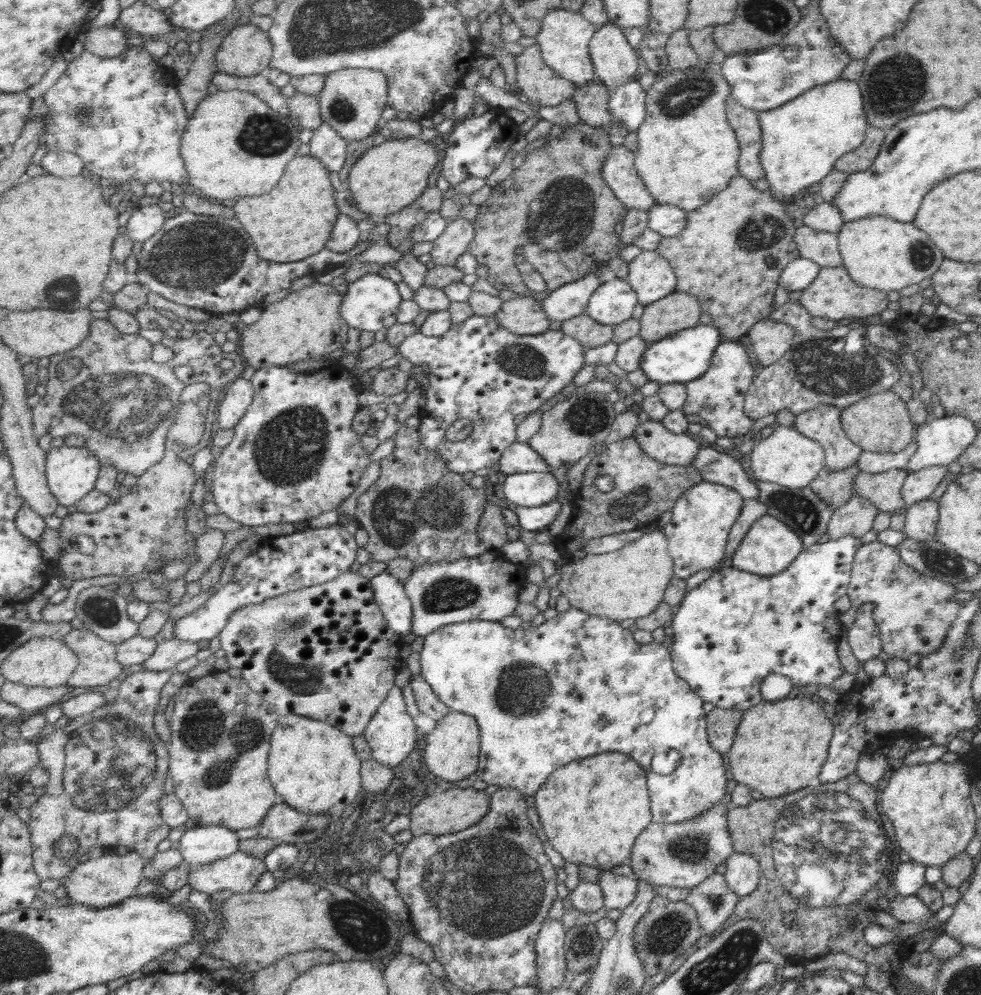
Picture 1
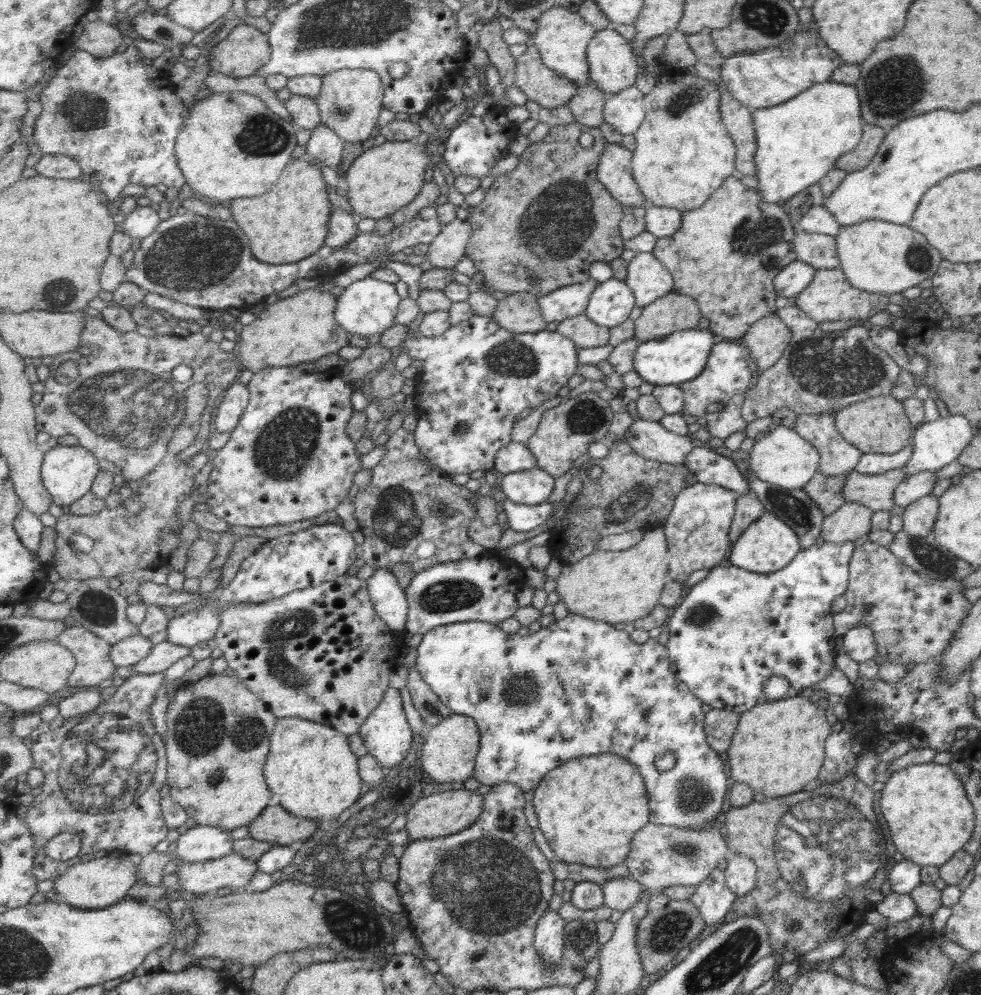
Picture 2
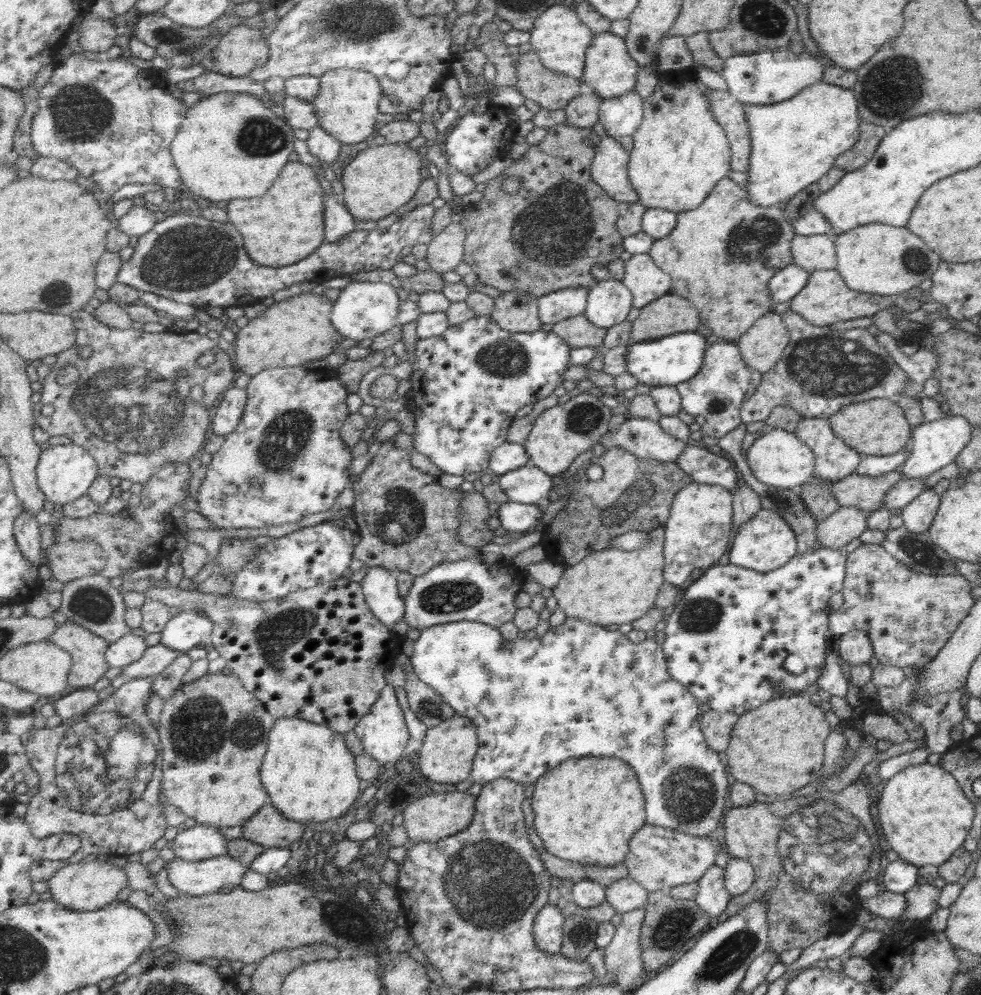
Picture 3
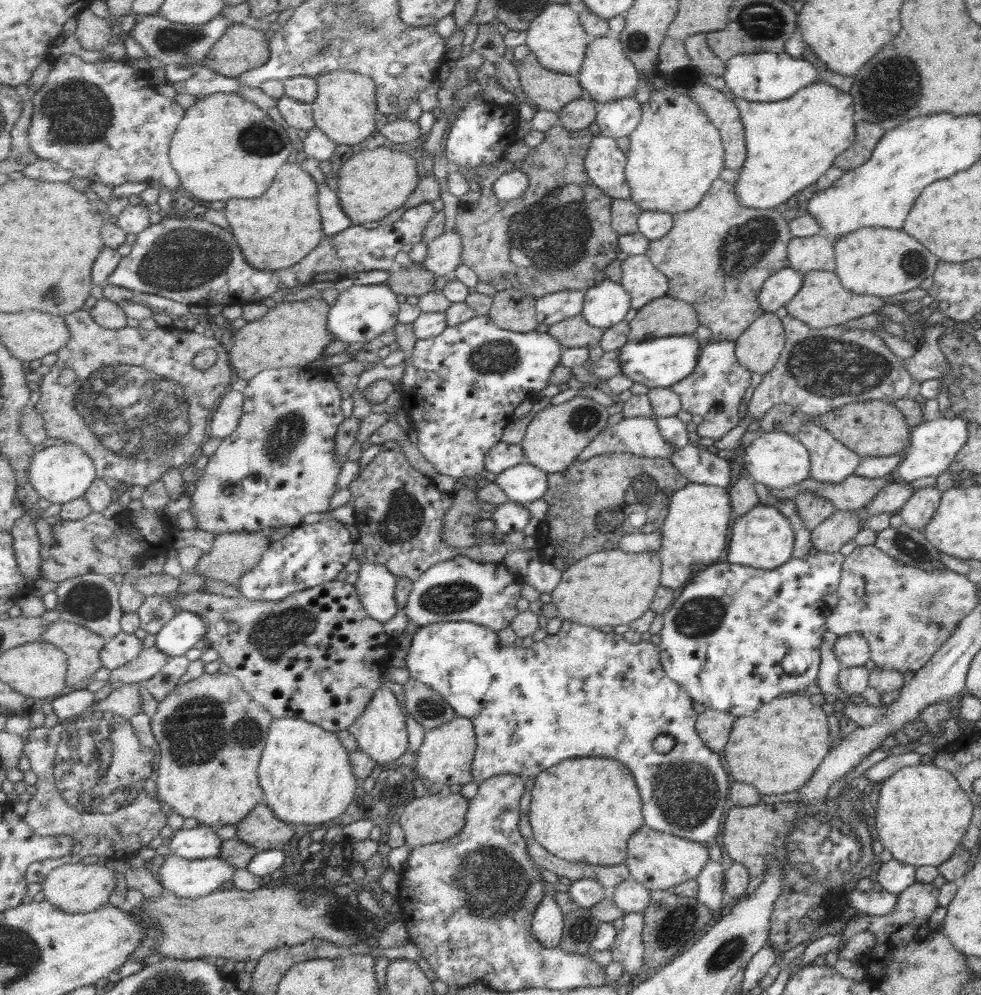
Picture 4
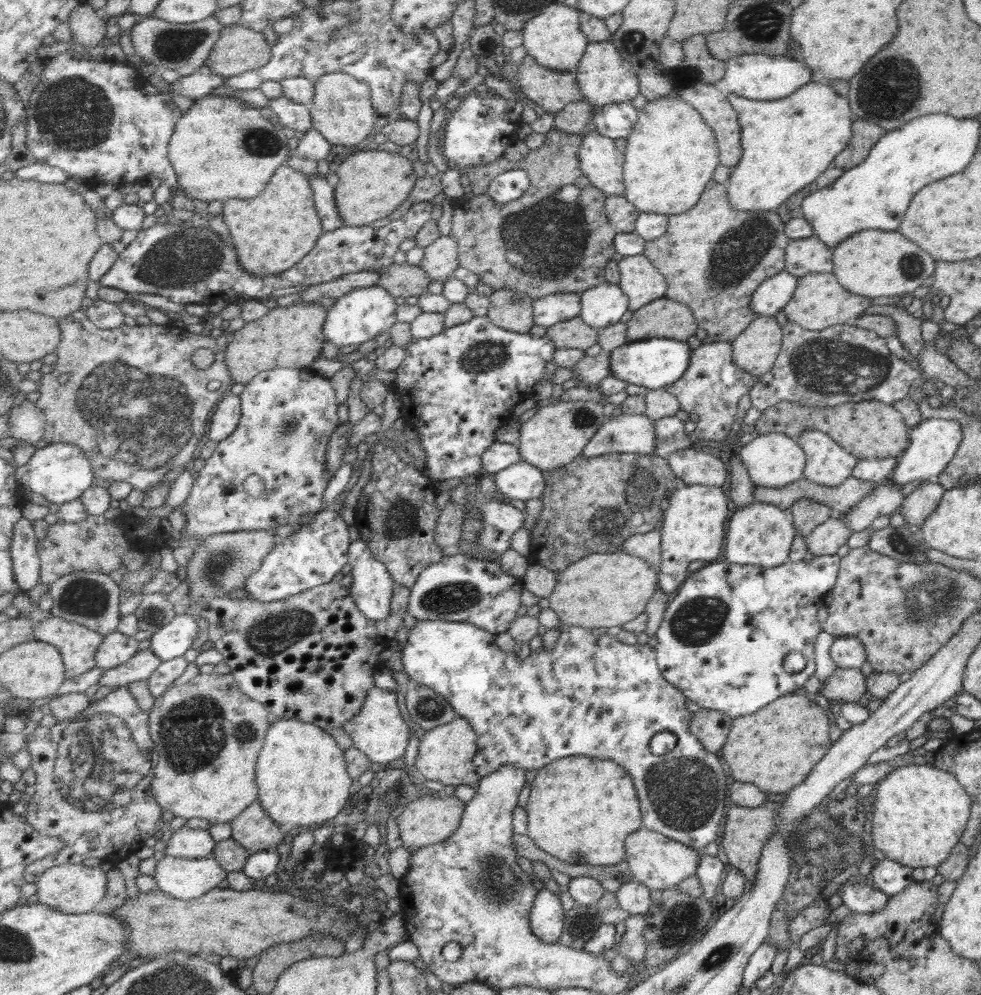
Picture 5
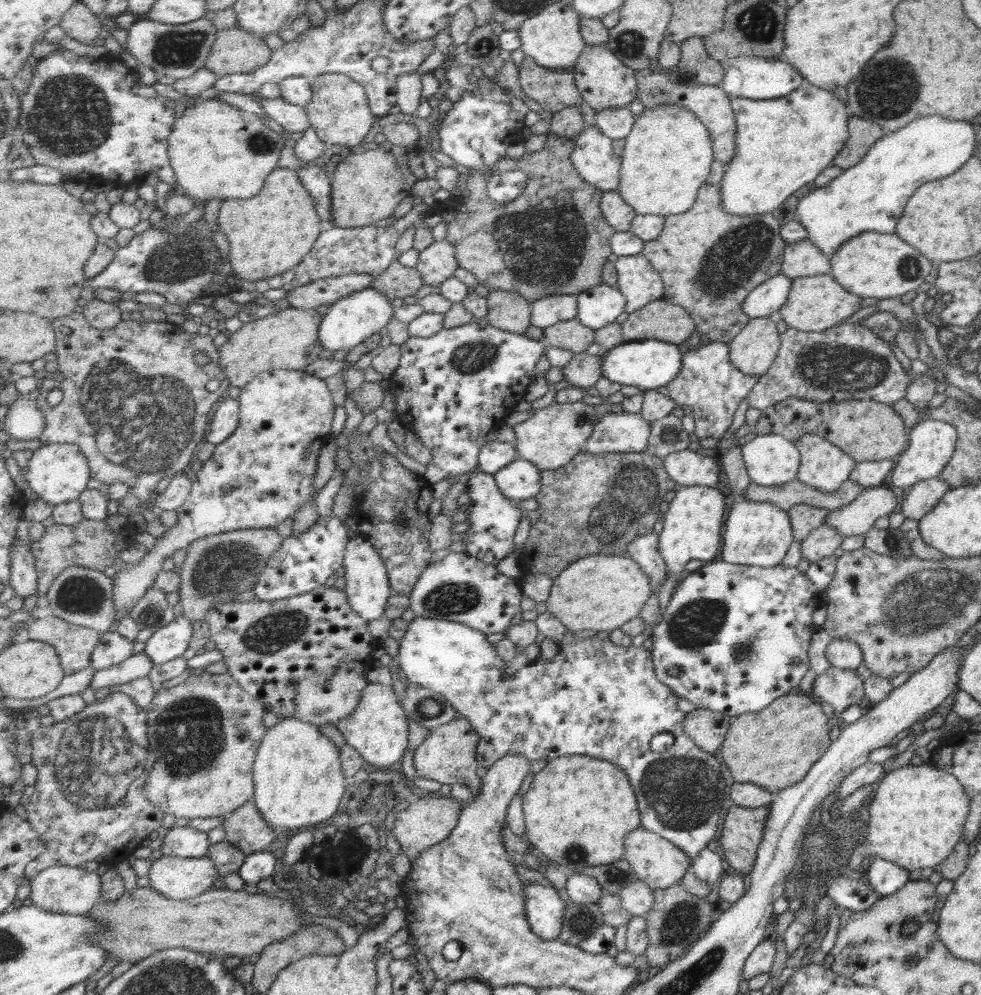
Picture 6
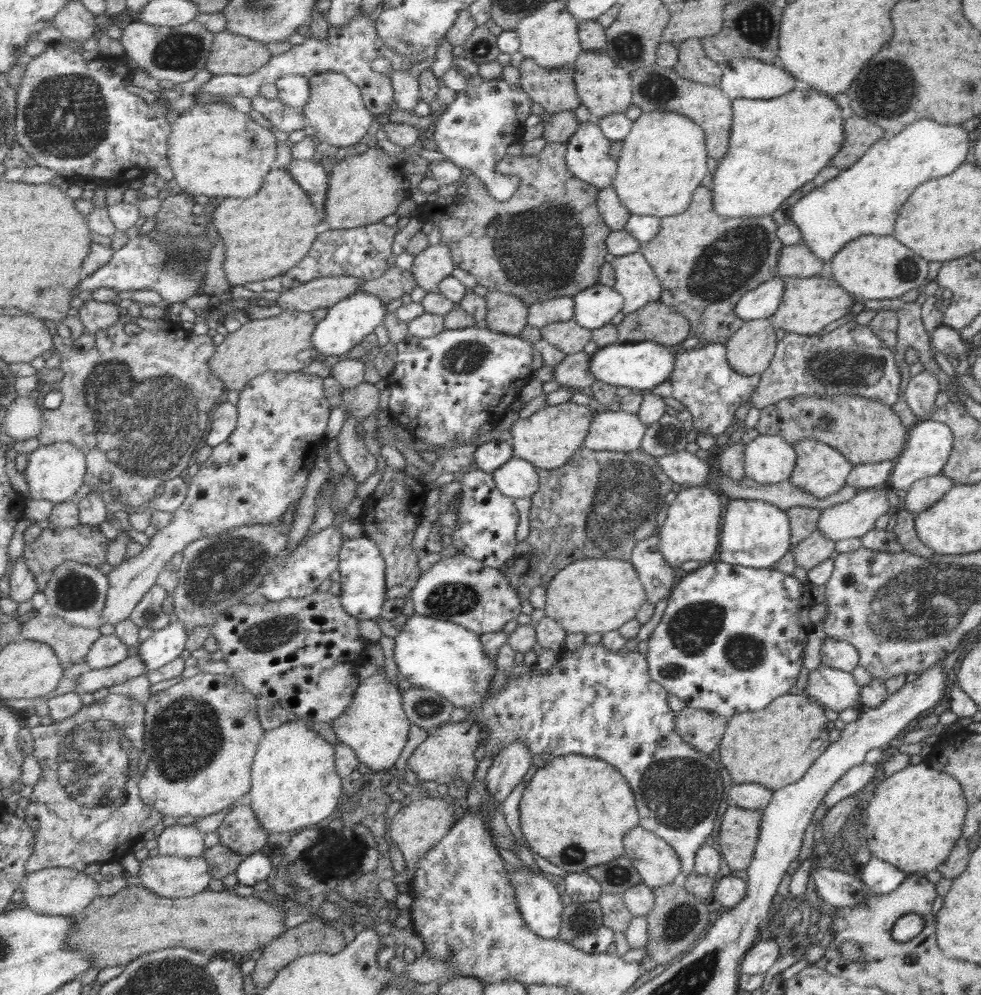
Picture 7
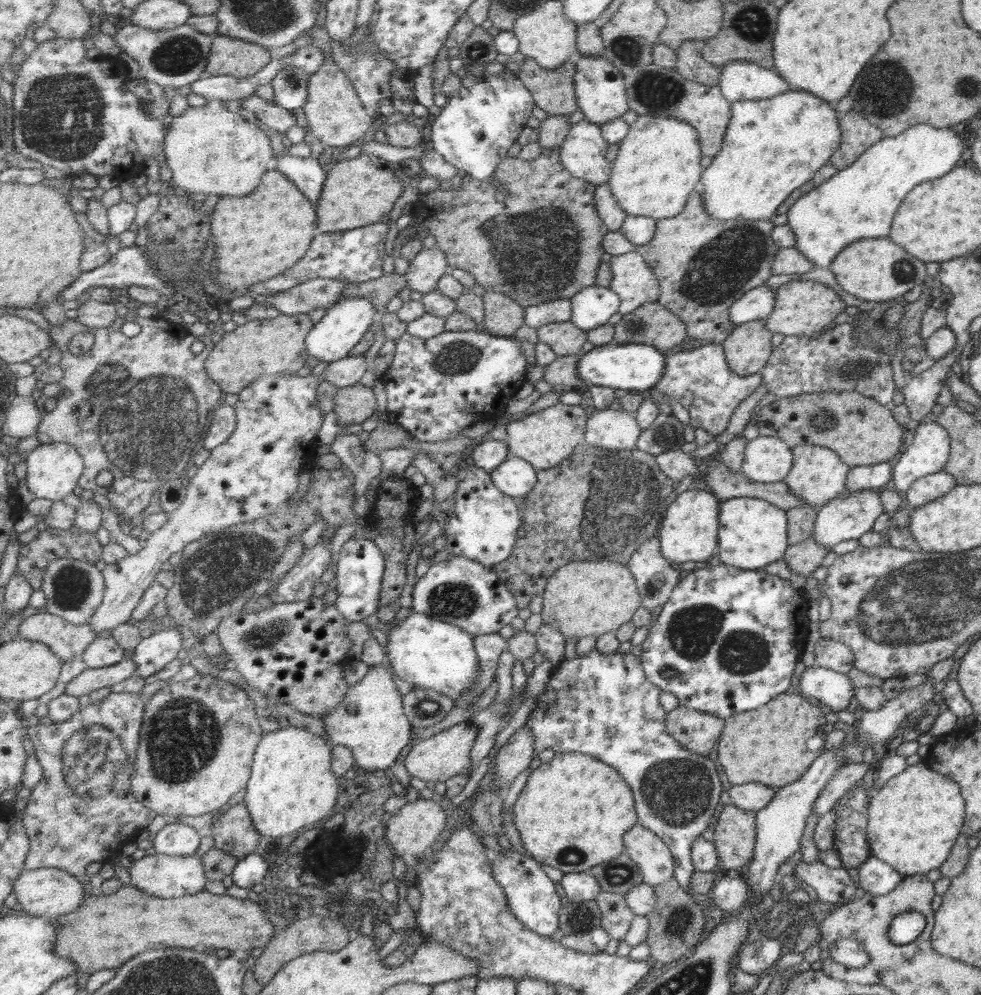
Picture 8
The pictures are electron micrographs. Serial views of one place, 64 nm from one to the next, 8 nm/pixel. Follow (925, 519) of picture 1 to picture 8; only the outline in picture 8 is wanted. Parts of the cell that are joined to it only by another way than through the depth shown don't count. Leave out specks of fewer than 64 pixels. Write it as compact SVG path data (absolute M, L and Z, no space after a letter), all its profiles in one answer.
M942 470L927 474L927 476L911 482L909 488L905 491L903 505L919 508L919 506L923 506L927 502L933 502L933 500L943 496L948 490L951 490L953 485L955 485L953 477Z

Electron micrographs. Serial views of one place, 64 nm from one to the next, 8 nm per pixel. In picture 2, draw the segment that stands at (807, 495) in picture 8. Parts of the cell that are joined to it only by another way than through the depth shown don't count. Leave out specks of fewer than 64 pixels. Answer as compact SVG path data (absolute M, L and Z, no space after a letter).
M833 413L797 415L794 431L817 449L817 471L837 476L854 470L861 452L847 443L837 431Z

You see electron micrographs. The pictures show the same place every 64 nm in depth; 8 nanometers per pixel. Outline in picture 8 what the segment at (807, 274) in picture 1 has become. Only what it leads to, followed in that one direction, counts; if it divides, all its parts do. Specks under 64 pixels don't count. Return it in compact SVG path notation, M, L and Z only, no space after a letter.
M757 286L743 293L729 308L730 320L736 325L749 321L761 321L771 314L775 304L775 292L769 286Z

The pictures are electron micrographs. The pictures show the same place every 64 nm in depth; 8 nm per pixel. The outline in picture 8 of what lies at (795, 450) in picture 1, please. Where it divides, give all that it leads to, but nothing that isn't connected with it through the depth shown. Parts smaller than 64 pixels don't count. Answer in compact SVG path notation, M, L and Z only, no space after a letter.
M777 437L746 441L740 471L753 482L782 481L791 468L791 449Z

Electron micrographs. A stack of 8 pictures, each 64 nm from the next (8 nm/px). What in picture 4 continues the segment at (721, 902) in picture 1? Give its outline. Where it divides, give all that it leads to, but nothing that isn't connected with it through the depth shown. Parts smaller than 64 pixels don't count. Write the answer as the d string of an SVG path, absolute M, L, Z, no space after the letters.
M709 860L695 880L698 887L694 898L711 912L718 911L723 902L723 886L721 886L723 868L721 864Z

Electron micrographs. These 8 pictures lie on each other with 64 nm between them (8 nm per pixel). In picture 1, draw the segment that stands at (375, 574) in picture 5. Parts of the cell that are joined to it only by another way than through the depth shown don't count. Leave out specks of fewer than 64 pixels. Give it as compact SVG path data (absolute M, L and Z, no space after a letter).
M386 571L373 577L372 584L383 615L398 636L414 634L413 603L406 593L406 586Z

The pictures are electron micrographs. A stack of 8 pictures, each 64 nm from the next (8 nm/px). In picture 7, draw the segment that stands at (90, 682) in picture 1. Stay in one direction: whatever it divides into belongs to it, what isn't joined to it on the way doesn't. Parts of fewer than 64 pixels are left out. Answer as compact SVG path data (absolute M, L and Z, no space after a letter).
M33 614L22 621L20 629L24 639L47 643L48 646L54 648L54 652L58 655L64 670L71 669L76 665L86 664L86 659L94 648L95 642L98 642L101 637L98 629L76 626L53 614L47 617Z

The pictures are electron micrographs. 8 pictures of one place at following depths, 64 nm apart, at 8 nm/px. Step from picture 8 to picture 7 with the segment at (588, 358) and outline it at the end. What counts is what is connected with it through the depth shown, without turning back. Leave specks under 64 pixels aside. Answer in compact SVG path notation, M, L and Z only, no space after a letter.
M655 341L638 343L617 342L605 348L599 348L591 356L591 371L597 380L615 384L615 386L634 388L638 392L650 392L659 384L667 382L675 372L676 353L670 347Z

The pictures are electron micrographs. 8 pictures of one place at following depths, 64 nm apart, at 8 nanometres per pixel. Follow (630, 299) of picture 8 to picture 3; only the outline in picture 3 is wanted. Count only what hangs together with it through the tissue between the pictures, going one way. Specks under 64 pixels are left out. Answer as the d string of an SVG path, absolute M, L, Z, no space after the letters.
M649 253L634 254L625 262L626 276L622 281L634 294L638 309L671 292L672 277L655 263Z

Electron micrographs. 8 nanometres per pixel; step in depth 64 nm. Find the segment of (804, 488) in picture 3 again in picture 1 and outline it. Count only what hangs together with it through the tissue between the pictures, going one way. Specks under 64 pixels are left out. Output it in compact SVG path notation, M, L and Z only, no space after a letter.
M857 464L845 469L831 471L827 467L819 470L808 487L834 509L843 506L853 495L853 478L861 472Z

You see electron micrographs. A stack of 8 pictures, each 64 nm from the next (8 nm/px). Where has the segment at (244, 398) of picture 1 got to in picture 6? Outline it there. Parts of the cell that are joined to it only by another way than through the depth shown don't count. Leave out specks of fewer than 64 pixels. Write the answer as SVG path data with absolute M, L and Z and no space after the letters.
M225 398L216 407L214 422L207 440L213 444L225 442L238 430L240 424L241 404L238 398Z

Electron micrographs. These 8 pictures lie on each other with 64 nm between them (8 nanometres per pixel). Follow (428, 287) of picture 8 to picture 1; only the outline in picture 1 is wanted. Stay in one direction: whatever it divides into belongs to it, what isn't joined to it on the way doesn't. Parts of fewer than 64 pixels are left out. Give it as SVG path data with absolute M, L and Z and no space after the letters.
M459 217L451 221L445 232L433 243L430 252L432 261L436 265L455 265L475 240L475 228L474 222L467 218Z

